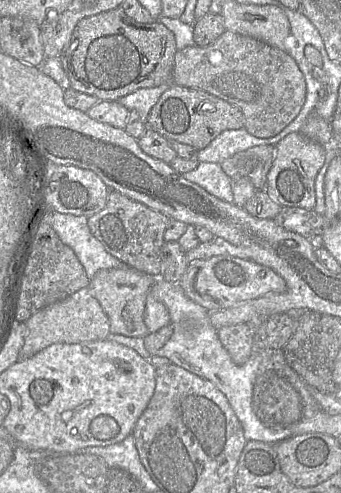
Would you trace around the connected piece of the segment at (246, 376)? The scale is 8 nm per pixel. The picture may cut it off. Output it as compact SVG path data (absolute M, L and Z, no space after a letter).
M156 278L151 290L157 293L158 299L166 306L170 316L169 324L173 329L170 339L154 355L166 357L171 363L212 382L228 399L243 427L247 441L262 441L263 437L272 437L271 433L257 434L257 431L264 431L266 426L252 409L253 384L267 367L286 363L283 350L273 349L270 352L253 350L244 364L237 365L219 340L218 332L210 321L210 312L187 297L179 284Z

